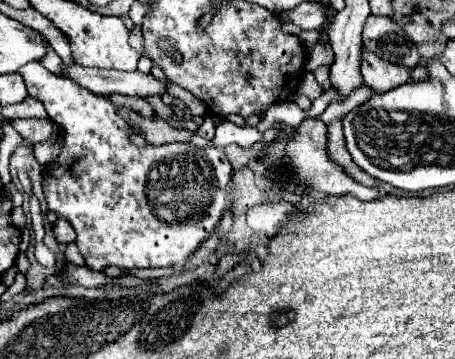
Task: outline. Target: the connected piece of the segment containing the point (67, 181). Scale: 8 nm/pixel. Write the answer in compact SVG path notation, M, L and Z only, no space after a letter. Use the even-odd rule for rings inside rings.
M30 62L30 64L24 64L18 74L22 74L24 82L26 82L26 88L28 88L28 94L42 100L48 116L64 130L64 148L60 152L60 158L56 158L54 162L50 162L48 166L44 166L44 194L46 194L46 202L48 202L48 208L58 212L60 218L66 218L70 220L70 224L74 226L78 238L76 238L76 244L80 248L80 252L84 254L86 258L86 266L94 272L102 272L106 266L118 266L118 268L124 268L124 270L130 270L130 268L166 268L166 266L174 266L174 264L184 264L188 260L188 256L200 246L200 242L206 240L206 236L214 230L214 226L218 224L220 216L222 216L222 210L226 206L226 196L228 196L228 182L230 182L230 172L232 172L232 166L230 162L226 160L224 152L216 148L216 152L220 152L220 202L214 202L212 200L212 192L218 190L218 184L216 184L216 178L214 178L214 170L212 170L212 164L210 164L210 156L208 150L204 148L196 148L196 146L188 146L188 144L166 144L166 146L144 146L144 148L136 148L132 142L130 142L130 126L116 114L116 108L112 106L112 102L104 96L98 96L86 88L82 88L80 84L74 84L70 78L62 78L62 76L56 76L52 72L48 72L40 62ZM196 174L202 174L204 178L214 178L214 180L208 180L206 186L198 186L194 182L186 184L182 192L174 194L174 198L168 202L168 186L178 186L182 182L182 178L196 178Z

